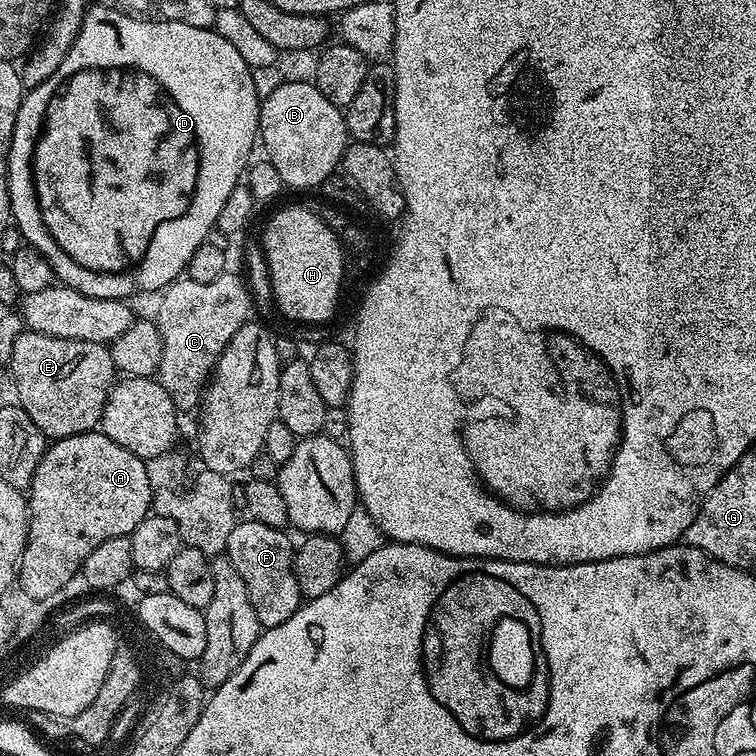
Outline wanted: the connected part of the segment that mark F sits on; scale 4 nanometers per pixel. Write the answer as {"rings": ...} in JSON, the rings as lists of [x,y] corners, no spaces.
{"rings":[[[254,518],[241,519],[230,530],[226,554],[234,562],[234,570],[242,577],[246,585],[246,594],[250,594],[250,606],[258,614],[261,629],[282,626],[290,614],[294,614],[302,603],[298,582],[294,574],[294,540],[287,531],[271,528]]]}

